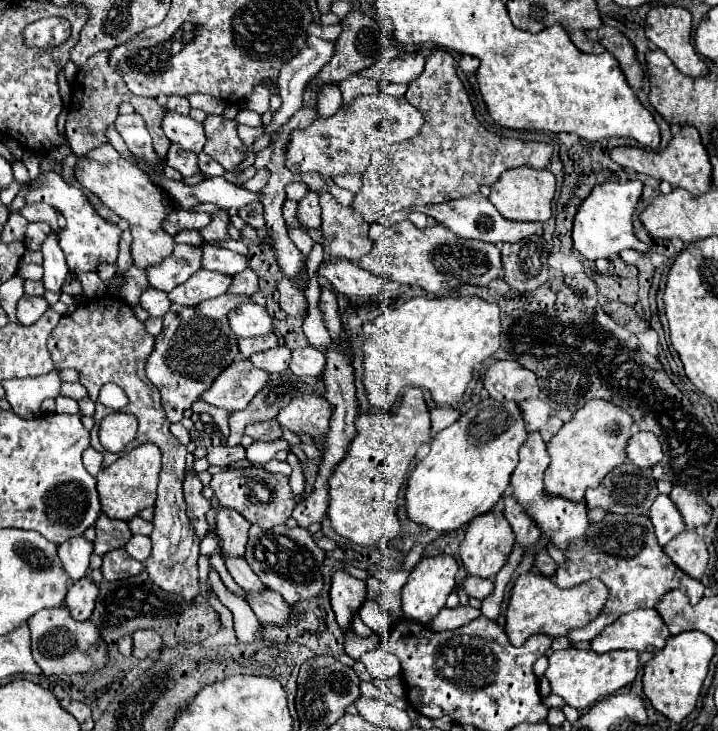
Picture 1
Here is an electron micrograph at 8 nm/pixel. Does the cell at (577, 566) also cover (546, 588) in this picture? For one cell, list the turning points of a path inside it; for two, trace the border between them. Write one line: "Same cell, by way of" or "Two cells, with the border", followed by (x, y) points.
Two cells, with the border (553, 579), (558, 587), (570, 588), (580, 585), (580, 583), (585, 583), (587, 580), (598, 578), (608, 587), (609, 591)

